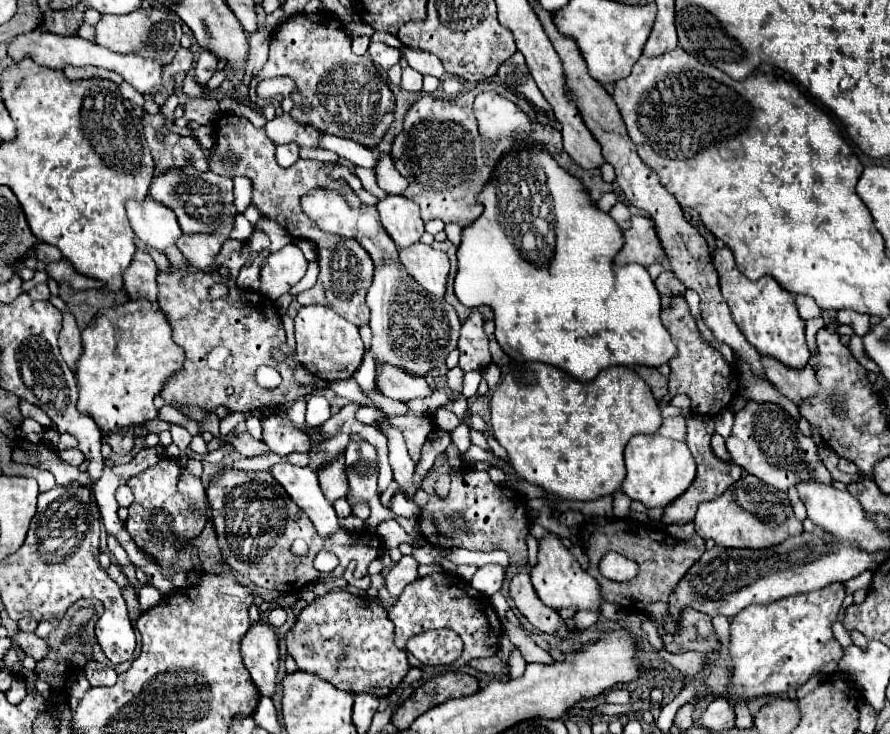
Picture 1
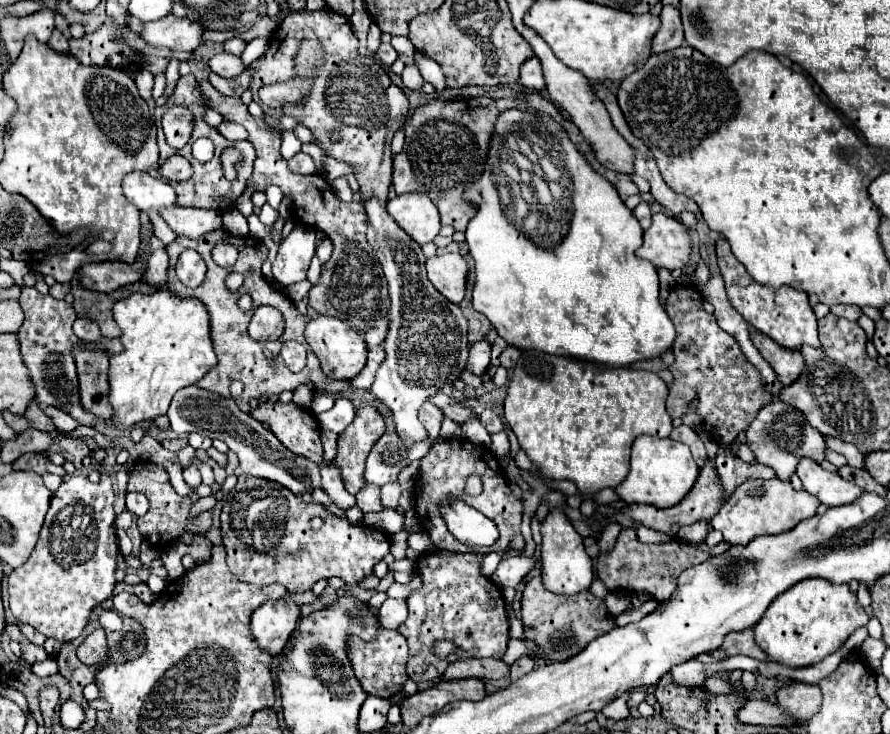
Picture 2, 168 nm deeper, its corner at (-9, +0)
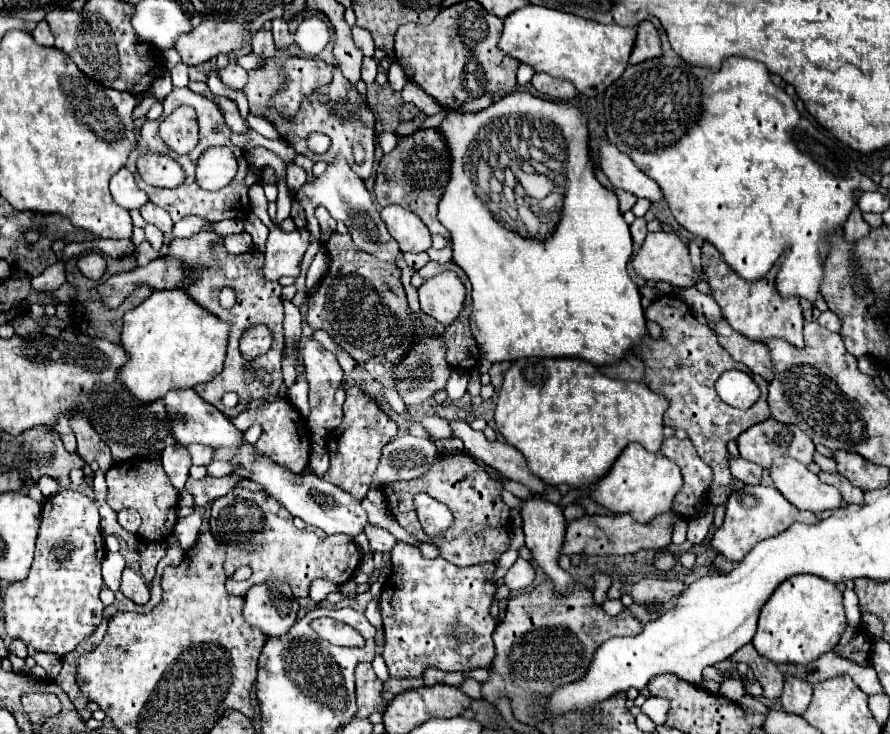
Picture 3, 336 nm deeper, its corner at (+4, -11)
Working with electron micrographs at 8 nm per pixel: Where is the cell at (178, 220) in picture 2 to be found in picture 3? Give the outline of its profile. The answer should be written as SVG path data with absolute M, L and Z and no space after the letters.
M146 203L146 205L140 209L140 213L142 213L142 217L144 217L148 223L156 225L164 235L172 233L174 223L172 223L170 215L168 215L164 209L160 209L158 205L154 205L154 203Z

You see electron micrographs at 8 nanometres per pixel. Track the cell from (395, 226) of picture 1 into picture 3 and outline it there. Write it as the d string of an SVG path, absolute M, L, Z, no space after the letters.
M388 205L380 211L382 221L386 223L390 235L398 241L402 251L420 253L428 251L432 245L432 237L428 227L424 227L422 219L416 217L412 211L400 205Z

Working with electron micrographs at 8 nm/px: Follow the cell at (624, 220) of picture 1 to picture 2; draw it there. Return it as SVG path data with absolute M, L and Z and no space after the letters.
M641 202L641 204L633 210L633 214L635 214L637 220L641 222L641 228L643 228L643 230L647 230L647 228L651 226L651 208L649 208L647 202Z

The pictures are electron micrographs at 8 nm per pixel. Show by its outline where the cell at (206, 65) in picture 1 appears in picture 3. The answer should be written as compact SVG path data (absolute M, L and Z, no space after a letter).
M234 61L228 67L218 69L218 77L226 87L232 87L232 89L242 89L248 81L248 73Z

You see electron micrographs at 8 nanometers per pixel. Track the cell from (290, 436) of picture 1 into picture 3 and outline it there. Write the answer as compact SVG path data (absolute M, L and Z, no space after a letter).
M284 395L278 397L278 401L270 403L268 407L256 407L256 409L248 409L242 411L238 415L238 419L232 419L232 423L240 429L246 431L250 425L260 423L262 425L262 435L258 439L258 449L260 453L272 457L274 463L290 467L292 471L304 471L308 467L308 459L310 459L310 431L304 423L300 423L300 413L294 411L294 407L286 401Z

